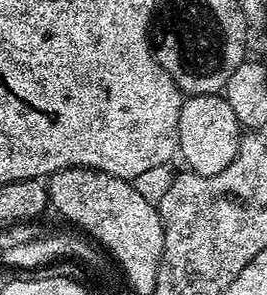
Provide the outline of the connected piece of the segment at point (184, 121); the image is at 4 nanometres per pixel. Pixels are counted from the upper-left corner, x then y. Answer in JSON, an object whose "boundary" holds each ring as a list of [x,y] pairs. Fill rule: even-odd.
{"boundary":[[[196,93],[188,96],[181,107],[178,156],[188,170],[197,175],[217,175],[233,163],[239,150],[241,126],[226,96],[219,93]]]}

